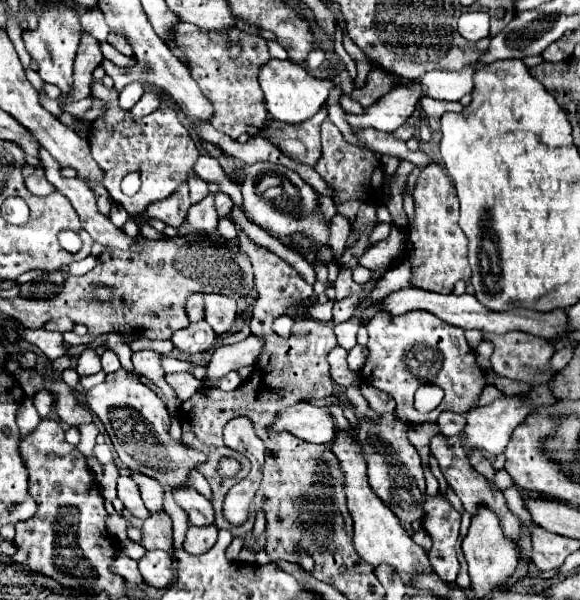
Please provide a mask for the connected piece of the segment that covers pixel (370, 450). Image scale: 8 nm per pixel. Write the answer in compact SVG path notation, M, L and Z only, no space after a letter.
M329 406L329 414L335 418L335 424L341 430L349 430L359 442L367 460L367 476L373 492L393 510L393 514L403 522L411 524L421 518L421 502L425 496L425 478L421 470L421 458L415 446L407 440L407 426L395 414L383 414L379 424L371 424L369 420L359 420L359 428L353 428L343 416L341 406Z

